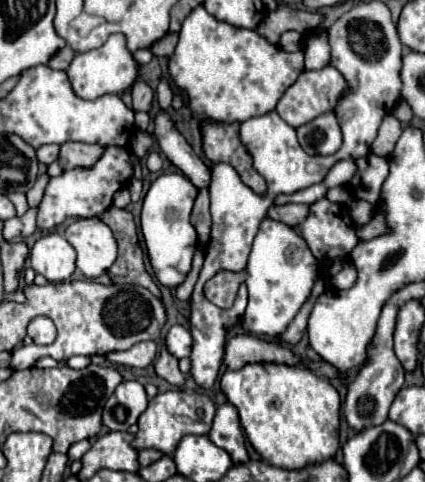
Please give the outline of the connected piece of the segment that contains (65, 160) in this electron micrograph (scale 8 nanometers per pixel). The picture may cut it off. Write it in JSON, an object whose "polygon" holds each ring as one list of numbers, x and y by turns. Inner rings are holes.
{"polygon":[[69,141,69,143,65,143,61,147,59,159,49,165,47,175,55,177,55,175,61,175,67,169,77,169,77,167,89,169,89,167,93,167,101,159,103,151,105,151,103,145,89,145,89,143]]}

